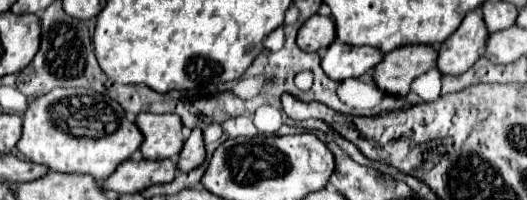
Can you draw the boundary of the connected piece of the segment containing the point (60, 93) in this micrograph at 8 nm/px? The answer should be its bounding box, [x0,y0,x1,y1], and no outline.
[18,89,142,179]

